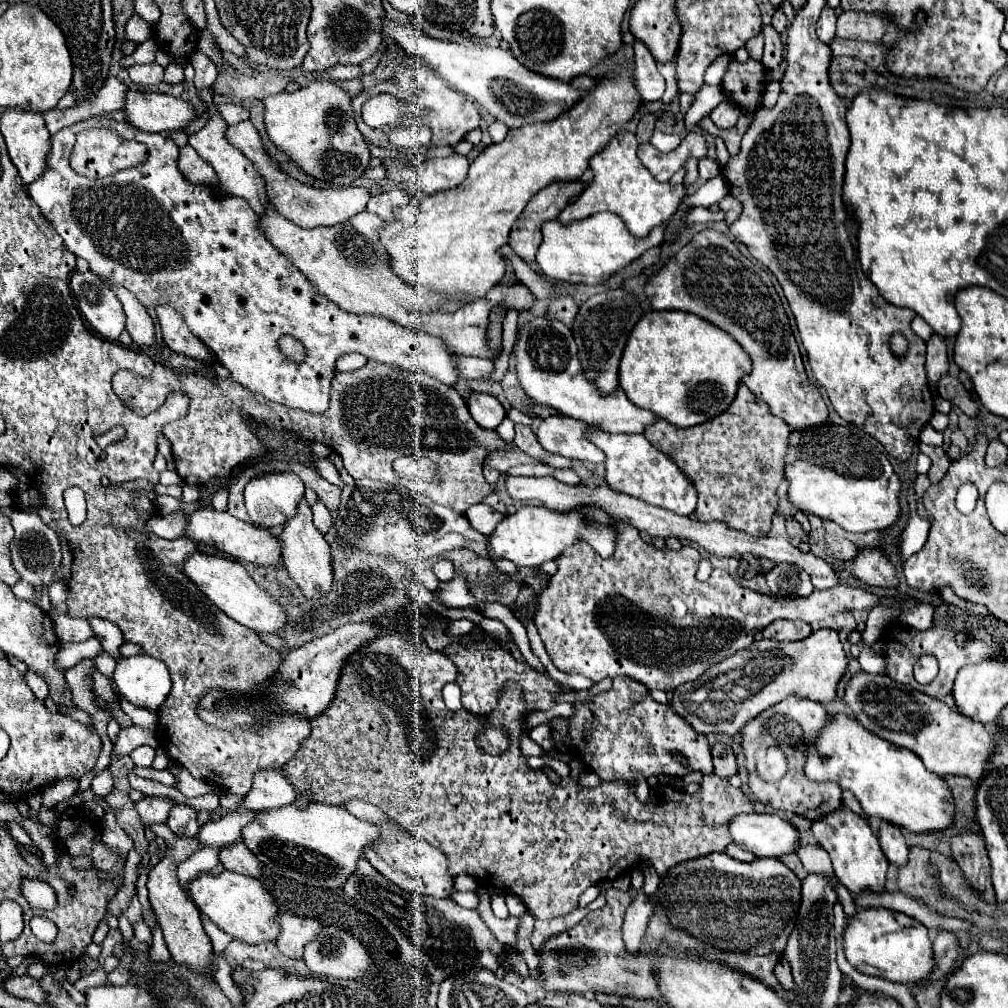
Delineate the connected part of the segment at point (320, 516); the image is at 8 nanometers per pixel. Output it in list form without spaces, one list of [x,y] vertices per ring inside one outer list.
[[[317,499],[317,503],[315,503],[311,509],[313,509],[313,523],[317,525],[319,531],[327,533],[327,529],[331,527],[331,515],[329,515],[327,507]]]

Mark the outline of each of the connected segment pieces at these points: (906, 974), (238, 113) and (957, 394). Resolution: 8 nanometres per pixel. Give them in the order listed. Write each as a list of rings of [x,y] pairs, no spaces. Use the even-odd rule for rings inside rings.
[[[859,909],[847,919],[843,929],[843,949],[847,961],[865,975],[883,977],[893,983],[915,983],[925,979],[931,969],[931,941],[927,927],[917,919],[891,909]]]
[[[221,103],[221,105],[217,105],[217,111],[221,113],[221,117],[229,125],[235,125],[235,123],[241,123],[241,121],[249,119],[249,111],[243,109],[241,105],[235,105],[235,103]]]
[[[949,373],[941,377],[941,383],[937,385],[937,391],[939,391],[939,397],[951,401],[953,405],[957,405],[965,415],[977,415],[979,407],[977,403],[971,399],[971,395],[965,391],[965,387],[961,385],[961,381],[957,377],[951,377]]]

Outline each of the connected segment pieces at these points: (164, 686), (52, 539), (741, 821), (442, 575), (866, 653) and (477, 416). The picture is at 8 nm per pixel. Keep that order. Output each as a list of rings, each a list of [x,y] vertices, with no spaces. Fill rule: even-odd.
[[[149,655],[117,661],[113,683],[121,697],[143,709],[159,709],[171,691],[167,667]]]
[[[21,509],[13,511],[11,523],[13,523],[13,529],[15,529],[15,537],[11,541],[13,567],[17,569],[21,579],[33,583],[37,589],[41,589],[43,585],[51,585],[53,573],[61,563],[61,545],[59,545],[57,533],[49,525],[45,525],[39,515],[27,513],[27,511],[21,511]]]
[[[777,813],[735,815],[729,821],[731,841],[755,857],[779,857],[793,853],[799,845],[799,835],[793,825]]]
[[[439,559],[435,565],[433,565],[433,573],[437,575],[439,581],[449,581],[453,577],[453,563],[447,561],[447,559]]]
[[[863,649],[859,655],[859,663],[867,673],[885,675],[885,657],[877,655],[873,649]]]
[[[469,391],[469,395],[467,395],[467,407],[469,407],[471,417],[483,429],[497,429],[497,425],[505,417],[505,407],[499,403],[497,397],[487,395],[487,393]]]

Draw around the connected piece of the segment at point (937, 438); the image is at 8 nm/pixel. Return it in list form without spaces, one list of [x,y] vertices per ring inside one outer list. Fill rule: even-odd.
[[[925,425],[921,435],[919,435],[921,443],[927,443],[927,445],[935,445],[935,447],[941,447],[943,445],[943,435],[937,433],[931,425]]]

